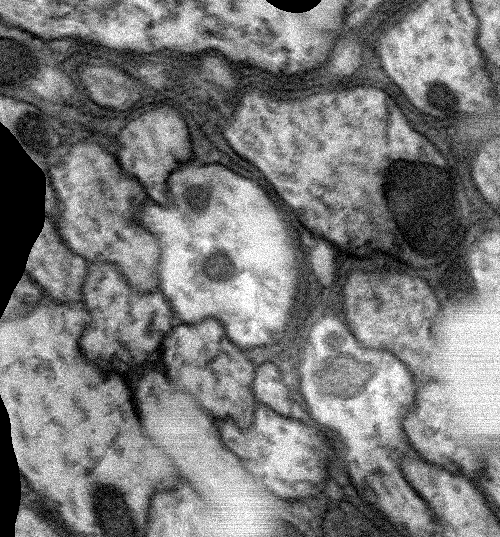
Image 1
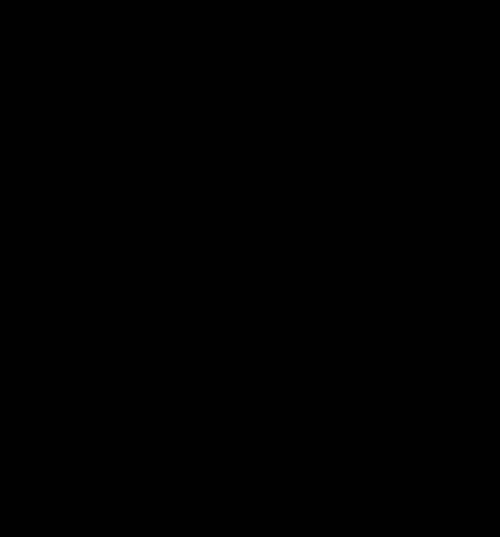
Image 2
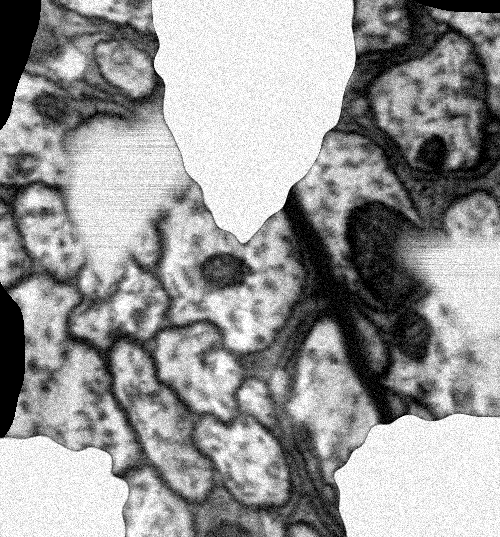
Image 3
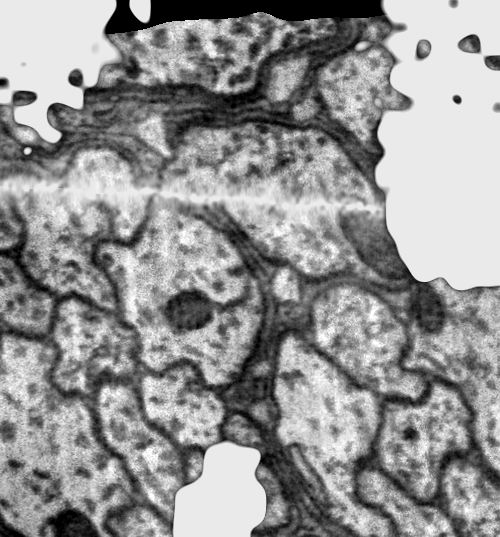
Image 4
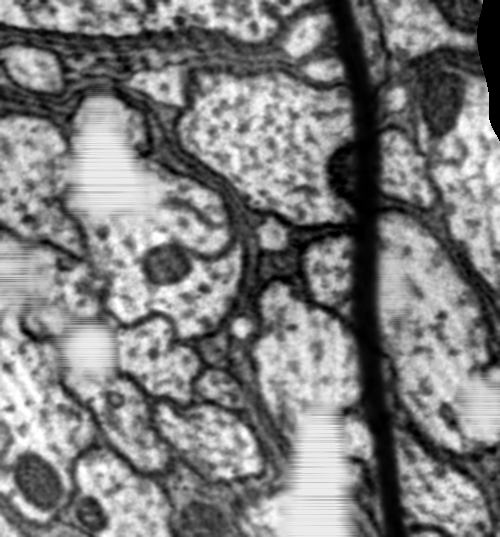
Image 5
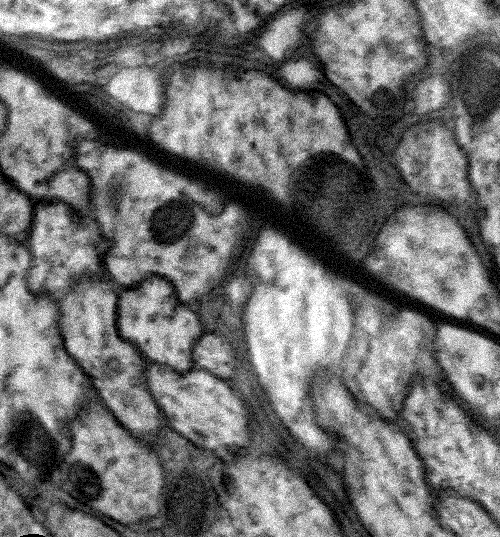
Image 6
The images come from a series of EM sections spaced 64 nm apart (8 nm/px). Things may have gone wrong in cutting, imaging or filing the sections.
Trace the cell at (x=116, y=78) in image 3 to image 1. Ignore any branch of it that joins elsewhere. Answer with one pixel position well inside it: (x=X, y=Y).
(x=111, y=88)

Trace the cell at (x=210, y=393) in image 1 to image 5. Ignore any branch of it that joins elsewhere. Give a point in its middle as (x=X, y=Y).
(x=149, y=353)

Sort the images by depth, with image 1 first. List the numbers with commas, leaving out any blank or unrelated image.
1, 3, 4, 5, 6

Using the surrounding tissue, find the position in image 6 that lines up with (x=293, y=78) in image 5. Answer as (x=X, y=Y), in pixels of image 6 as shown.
(x=272, y=82)

